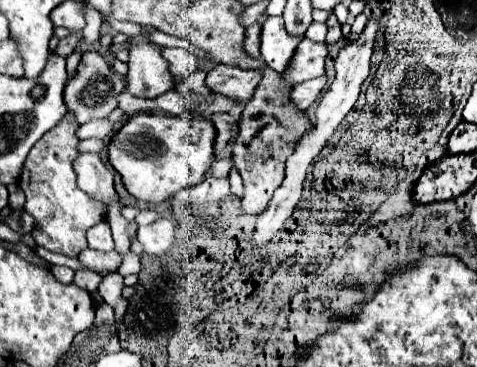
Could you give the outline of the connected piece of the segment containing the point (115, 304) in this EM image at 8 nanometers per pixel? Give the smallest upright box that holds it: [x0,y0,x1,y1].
[97,273,129,349]

